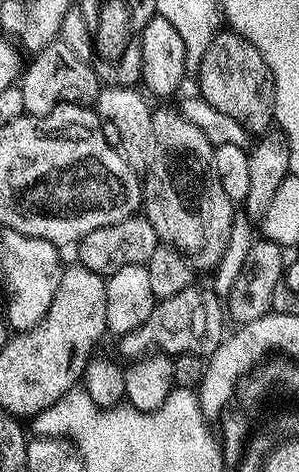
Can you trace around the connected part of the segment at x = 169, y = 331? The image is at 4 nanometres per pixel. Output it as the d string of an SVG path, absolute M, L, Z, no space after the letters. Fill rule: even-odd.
M200 285L189 286L183 292L175 292L175 296L160 299L153 307L151 316L145 323L120 339L121 350L125 354L140 355L150 348L156 348L162 354L176 356L178 354L200 354L208 356L219 348L221 339L226 337L225 322L227 310L209 290L200 290ZM148 346L153 346L149 347ZM141 350L141 351L140 351Z

